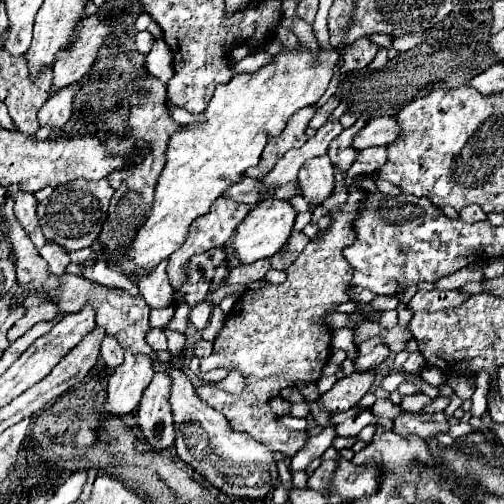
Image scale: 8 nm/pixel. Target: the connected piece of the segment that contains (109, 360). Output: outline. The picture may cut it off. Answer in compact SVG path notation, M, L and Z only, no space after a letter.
M105 336L103 344L101 344L101 356L111 370L115 370L117 366L123 364L123 348L113 336Z

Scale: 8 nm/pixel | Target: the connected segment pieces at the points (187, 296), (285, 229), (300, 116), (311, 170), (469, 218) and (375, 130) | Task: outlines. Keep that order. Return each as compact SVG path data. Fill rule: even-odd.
M223 246L211 248L203 254L197 254L195 258L191 258L189 280L179 288L179 292L175 290L175 294L173 294L175 304L187 302L189 306L195 306L197 302L203 302L209 294L209 286L211 286L215 268L225 262L227 262L227 250Z
M265 198L263 202L259 202L259 204L247 214L247 218L237 226L235 240L233 240L237 258L239 258L243 264L251 264L251 262L255 262L255 260L269 258L269 256L273 256L275 252L279 252L279 250L285 246L285 242L289 240L289 236L291 236L291 228L293 228L295 216L297 216L297 210L295 210L287 200Z
M307 106L307 108L299 110L295 114L295 118L291 118L291 122L287 122L285 130L279 136L271 138L271 142L267 142L267 146L265 146L265 150L261 154L259 164L255 168L247 170L245 176L263 178L287 150L303 146L303 142L307 140L305 130L307 130L307 124L313 118L313 114L315 114L315 106Z
M311 158L307 160L299 170L299 186L305 202L311 202L313 208L321 206L325 202L333 188L335 188L335 176L333 176L333 164L329 158Z
M469 204L469 206L465 206L465 208L459 212L459 218L461 218L461 220L465 220L465 222L469 222L469 224L473 224L473 222L485 220L485 218L487 218L487 214L485 214L479 206Z
M381 116L381 118L371 118L365 122L363 130L357 132L353 138L353 148L369 148L369 146L385 146L391 140L399 136L399 126L395 118L391 116Z

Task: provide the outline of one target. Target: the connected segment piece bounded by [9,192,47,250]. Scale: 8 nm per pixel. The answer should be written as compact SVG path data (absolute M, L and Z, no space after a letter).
M17 192L17 194L9 194L15 200L15 216L21 222L23 230L27 232L27 236L31 238L31 242L35 244L35 248L39 250L47 240L43 238L43 232L39 230L39 222L37 222L37 214L35 214L35 206L37 200L31 192Z

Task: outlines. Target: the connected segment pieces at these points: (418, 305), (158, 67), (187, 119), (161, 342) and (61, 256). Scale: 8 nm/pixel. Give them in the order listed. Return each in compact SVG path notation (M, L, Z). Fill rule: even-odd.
M419 290L411 302L407 304L407 308L415 314L415 312L433 312L433 310L443 310L445 306L459 306L463 300L467 300L469 294L463 294L459 290L429 290L423 292Z
M163 40L155 42L155 46L151 48L151 52L145 58L145 64L147 64L147 70L153 76L159 76L159 80L163 80L165 84L175 74L175 70L173 70L173 52Z
M171 108L171 114L175 116L175 120L181 124L181 126L193 126L193 124L201 124L203 122L203 118L205 118L205 112L201 112L201 114L189 114L189 112L185 112L185 110L181 110L181 108Z
M151 330L147 336L145 336L147 344L153 348L153 350L167 350L167 338L163 334L163 330Z
M47 242L41 250L39 250L41 258L47 262L49 266L49 272L57 278L61 278L65 274L65 268L69 266L69 254L65 250L59 250L53 242Z

